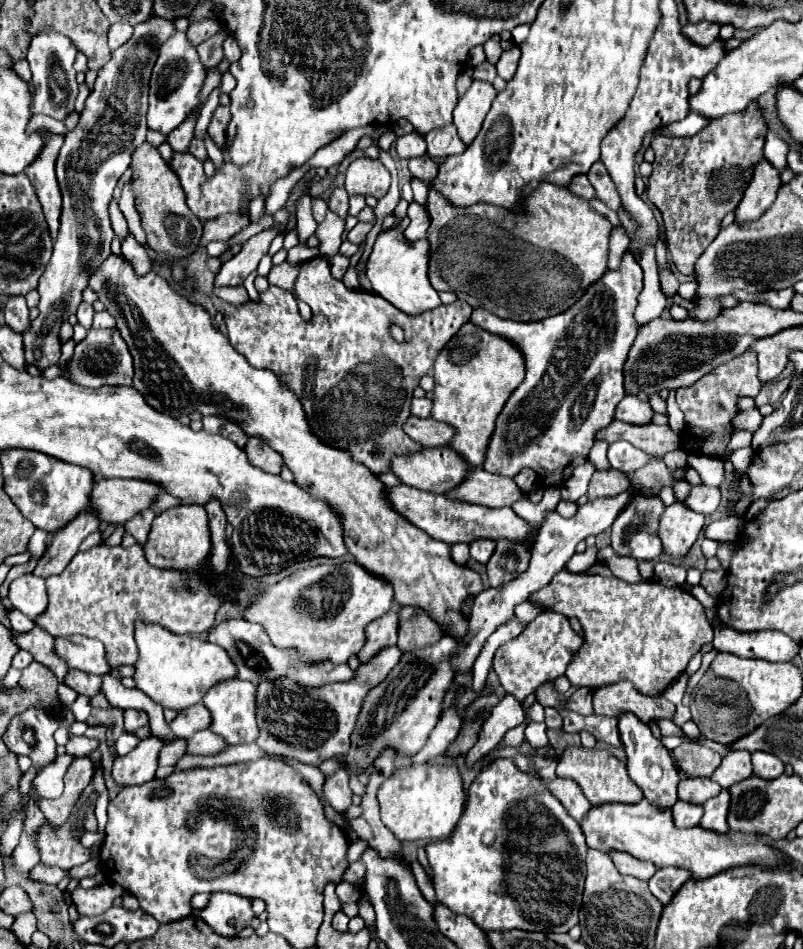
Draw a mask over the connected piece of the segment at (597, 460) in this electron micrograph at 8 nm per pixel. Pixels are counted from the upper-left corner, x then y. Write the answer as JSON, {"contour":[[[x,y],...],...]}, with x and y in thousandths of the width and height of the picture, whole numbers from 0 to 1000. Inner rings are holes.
{"contour":[[[742,465],[740,471],[737,471],[737,477],[732,482],[732,486],[742,492],[742,496],[750,496],[750,494],[757,494],[757,484],[755,484],[755,465]]]}

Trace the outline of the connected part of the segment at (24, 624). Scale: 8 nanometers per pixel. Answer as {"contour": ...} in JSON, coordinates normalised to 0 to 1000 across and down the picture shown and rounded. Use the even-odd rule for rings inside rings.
{"contour":[[[12,640],[7,648],[10,648],[10,654],[12,654],[12,659],[15,659],[15,665],[30,667],[30,665],[35,665],[35,663],[42,661],[42,656],[40,656],[30,646],[25,646],[25,644],[17,642],[17,640]]]}

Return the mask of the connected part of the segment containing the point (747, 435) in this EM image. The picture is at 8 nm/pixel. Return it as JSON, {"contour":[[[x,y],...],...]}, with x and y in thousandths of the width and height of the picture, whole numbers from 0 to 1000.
{"contour":[[[917,454],[914,458],[912,458],[912,465],[907,467],[907,473],[902,475],[902,479],[904,477],[912,477],[912,475],[917,475],[917,473],[922,473],[922,471],[934,471],[936,469],[936,456],[934,454]]]}

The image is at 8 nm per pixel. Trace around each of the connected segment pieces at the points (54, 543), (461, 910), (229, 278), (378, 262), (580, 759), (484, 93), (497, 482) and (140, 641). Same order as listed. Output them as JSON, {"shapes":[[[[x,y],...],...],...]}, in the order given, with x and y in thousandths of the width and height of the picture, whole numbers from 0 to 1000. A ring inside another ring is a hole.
{"shapes":[[[[117,536],[100,541],[100,545],[95,545],[95,549],[85,551],[85,557],[77,557],[75,562],[67,564],[67,568],[57,576],[55,585],[47,589],[42,606],[57,610],[60,606],[77,604],[80,597],[85,595],[85,591],[90,591],[90,587],[95,585],[97,574],[105,570],[105,566],[110,566],[112,562],[117,562],[122,557],[125,557],[125,545],[120,543]]],[[[618,800],[618,802],[600,806],[600,810],[595,812],[593,821],[588,823],[588,827],[583,831],[583,844],[580,844],[578,857],[575,857],[573,865],[568,867],[563,880],[558,884],[538,886],[531,890],[533,909],[538,914],[538,928],[540,928],[540,937],[543,937],[543,947],[548,952],[553,952],[560,960],[585,966],[598,979],[653,979],[653,981],[677,981],[677,983],[685,983],[685,981],[687,983],[707,983],[720,973],[720,960],[725,954],[725,939],[727,939],[727,920],[730,920],[730,897],[732,897],[732,890],[730,890],[730,882],[727,882],[725,871],[705,857],[700,846],[692,844],[692,840],[685,836],[685,831],[675,825],[670,812],[667,810],[658,812],[658,815],[648,812],[635,800]],[[605,876],[613,876],[618,880],[615,888],[610,888],[610,890],[600,888],[600,880]]],[[[336,239],[334,243],[326,243],[316,250],[311,250],[304,258],[301,258],[301,264],[296,269],[291,269],[289,273],[279,275],[274,288],[269,290],[269,296],[267,300],[274,305],[274,302],[294,302],[294,300],[304,300],[304,294],[319,286],[324,273],[334,267],[334,260],[339,256],[339,252],[351,246],[354,241],[344,241],[344,239]]],[[[498,241],[478,243],[471,248],[463,269],[458,271],[456,290],[463,298],[463,305],[473,313],[508,332],[523,332],[550,319],[543,305],[533,296],[533,254],[508,254]]],[[[707,787],[695,800],[692,815],[695,815],[695,819],[717,823],[722,827],[722,831],[727,834],[730,842],[742,850],[752,848],[752,846],[792,846],[800,840],[800,831],[785,821],[780,806],[750,789]]],[[[588,85],[585,94],[573,102],[565,115],[565,132],[570,136],[573,146],[585,153],[595,138],[600,136],[600,128],[610,117],[610,111],[618,102],[618,94],[605,85]]],[[[590,492],[590,496],[555,522],[562,526],[600,534],[635,534],[655,519],[640,509],[638,503],[615,501],[603,496],[600,492]]],[[[169,654],[167,673],[172,680],[172,697],[167,701],[169,726],[179,728],[189,739],[202,745],[227,749],[252,739],[254,730],[269,720],[284,713],[294,713],[294,701],[279,684],[267,678],[254,678],[239,669],[219,669],[202,659]]]]}

